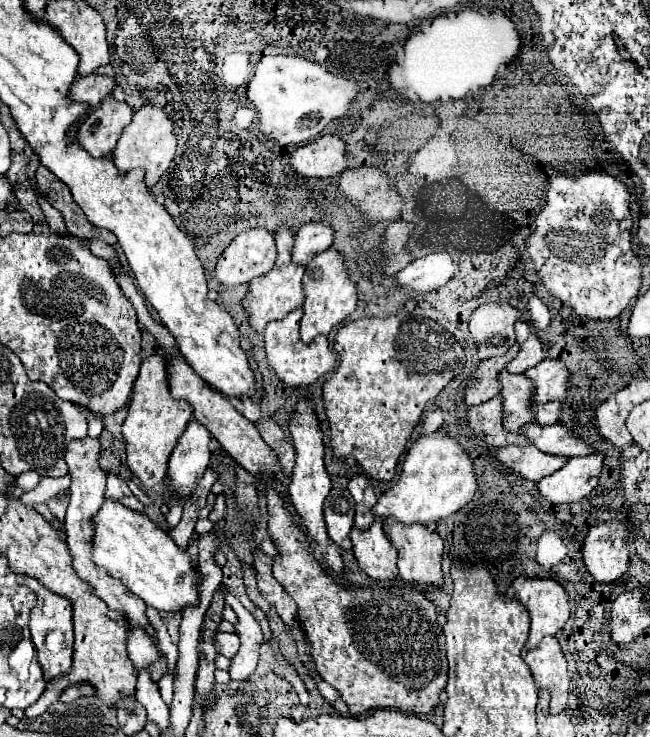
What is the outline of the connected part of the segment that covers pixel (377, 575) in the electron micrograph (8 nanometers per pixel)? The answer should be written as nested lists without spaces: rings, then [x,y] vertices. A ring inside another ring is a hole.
[[[375,525],[367,531],[351,529],[351,541],[353,541],[353,555],[357,559],[357,565],[377,581],[395,579],[397,573],[397,553],[389,545],[387,535],[381,525]]]

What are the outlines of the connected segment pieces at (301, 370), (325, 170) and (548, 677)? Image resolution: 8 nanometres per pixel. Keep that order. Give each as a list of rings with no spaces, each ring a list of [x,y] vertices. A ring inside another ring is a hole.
[[[295,309],[287,317],[283,317],[279,321],[271,321],[265,327],[267,361],[269,361],[271,369],[277,373],[277,377],[289,387],[309,387],[319,377],[333,371],[337,365],[335,355],[329,349],[327,337],[317,337],[311,345],[303,345],[303,341],[299,339],[299,317],[301,317],[301,309]]]
[[[326,134],[309,145],[299,145],[295,153],[291,153],[289,163],[295,169],[295,175],[303,179],[329,179],[337,177],[349,167],[345,161],[345,143],[337,135]]]
[[[545,637],[535,649],[521,651],[523,661],[529,665],[531,675],[539,689],[547,689],[551,695],[551,715],[557,715],[567,705],[569,675],[567,661],[555,637]]]

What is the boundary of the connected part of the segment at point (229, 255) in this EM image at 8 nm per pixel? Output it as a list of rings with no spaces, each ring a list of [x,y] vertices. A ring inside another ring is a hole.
[[[267,229],[239,233],[221,253],[215,265],[215,279],[231,289],[267,273],[275,263],[275,239]]]

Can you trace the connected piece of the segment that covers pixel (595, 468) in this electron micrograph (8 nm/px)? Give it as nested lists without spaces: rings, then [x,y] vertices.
[[[591,453],[585,457],[571,457],[565,467],[537,481],[537,491],[553,505],[565,501],[581,501],[597,485],[601,465],[603,455],[599,453]]]

